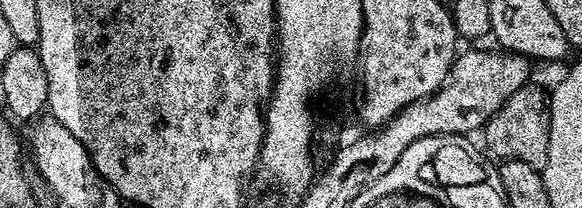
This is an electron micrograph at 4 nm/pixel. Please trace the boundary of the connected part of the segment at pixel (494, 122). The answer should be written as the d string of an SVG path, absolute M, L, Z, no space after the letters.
M535 83L522 86L487 123L482 126L484 141L491 156L506 161L530 163L530 167L543 171L550 155L550 97Z

